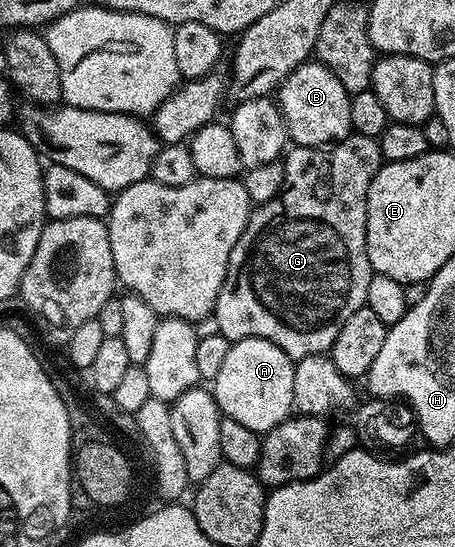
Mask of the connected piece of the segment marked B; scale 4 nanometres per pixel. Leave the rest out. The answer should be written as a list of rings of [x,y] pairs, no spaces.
[[[310,60],[296,66],[275,91],[275,101],[285,121],[289,142],[293,146],[324,148],[349,137],[353,133],[350,97],[335,74],[322,62]]]

